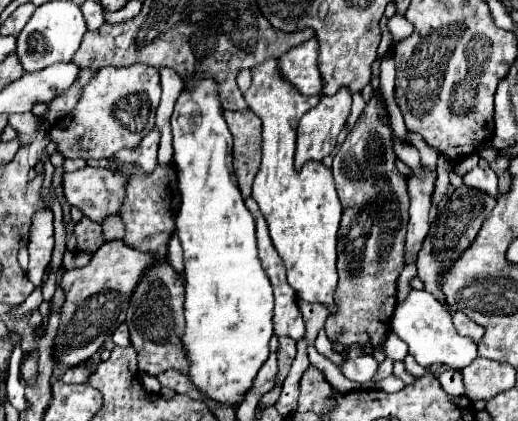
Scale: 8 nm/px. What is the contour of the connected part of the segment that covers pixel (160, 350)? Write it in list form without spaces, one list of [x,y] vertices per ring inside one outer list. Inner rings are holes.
[[[167,263],[155,265],[149,273],[143,275],[141,285],[137,285],[135,295],[129,301],[127,325],[131,331],[131,343],[139,353],[139,371],[147,375],[159,375],[167,369],[189,373],[189,359],[183,349],[183,333],[185,333],[185,289],[177,273],[167,267]]]

